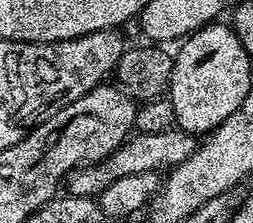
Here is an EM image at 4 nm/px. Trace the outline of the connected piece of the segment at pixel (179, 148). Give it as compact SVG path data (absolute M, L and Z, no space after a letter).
M176 126L164 128L161 132L138 131L136 134L130 135L129 139L118 146L110 156L103 158L97 164L85 164L81 168L73 169L67 177L68 195L97 198L117 178L144 172L164 173L188 158L196 150L198 143L198 137L194 133L182 132Z

